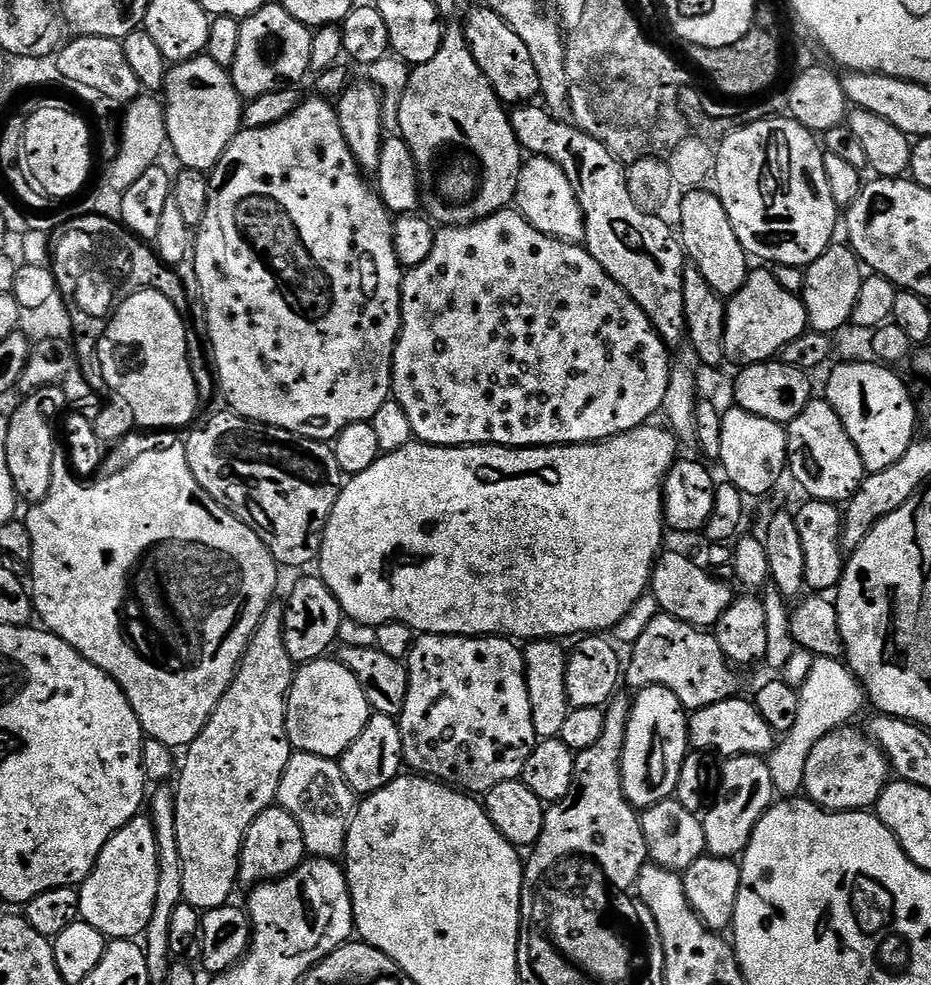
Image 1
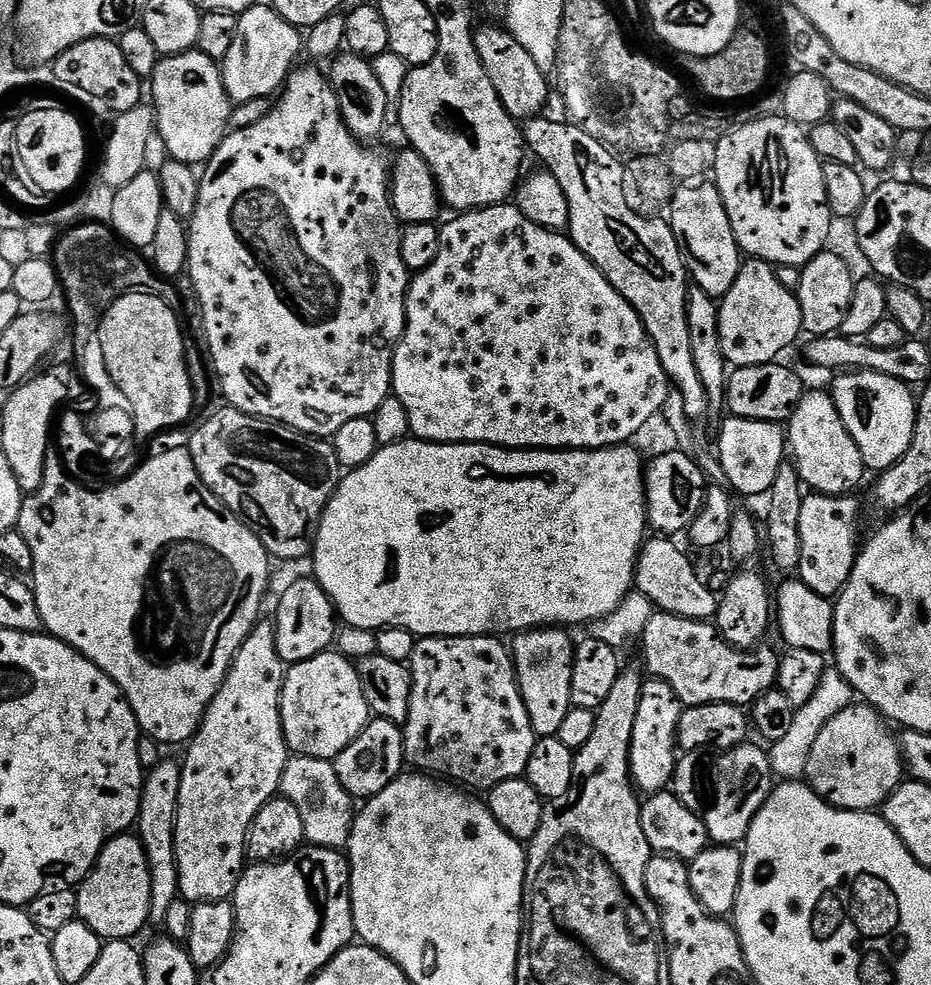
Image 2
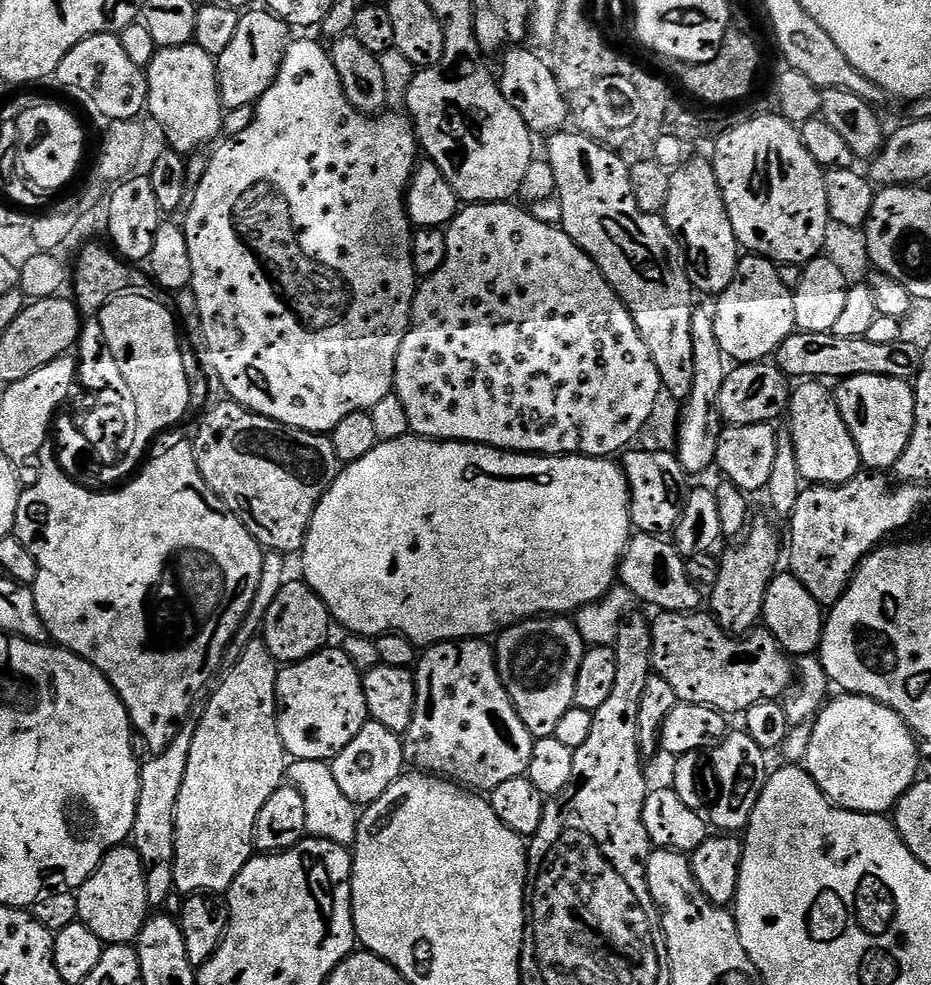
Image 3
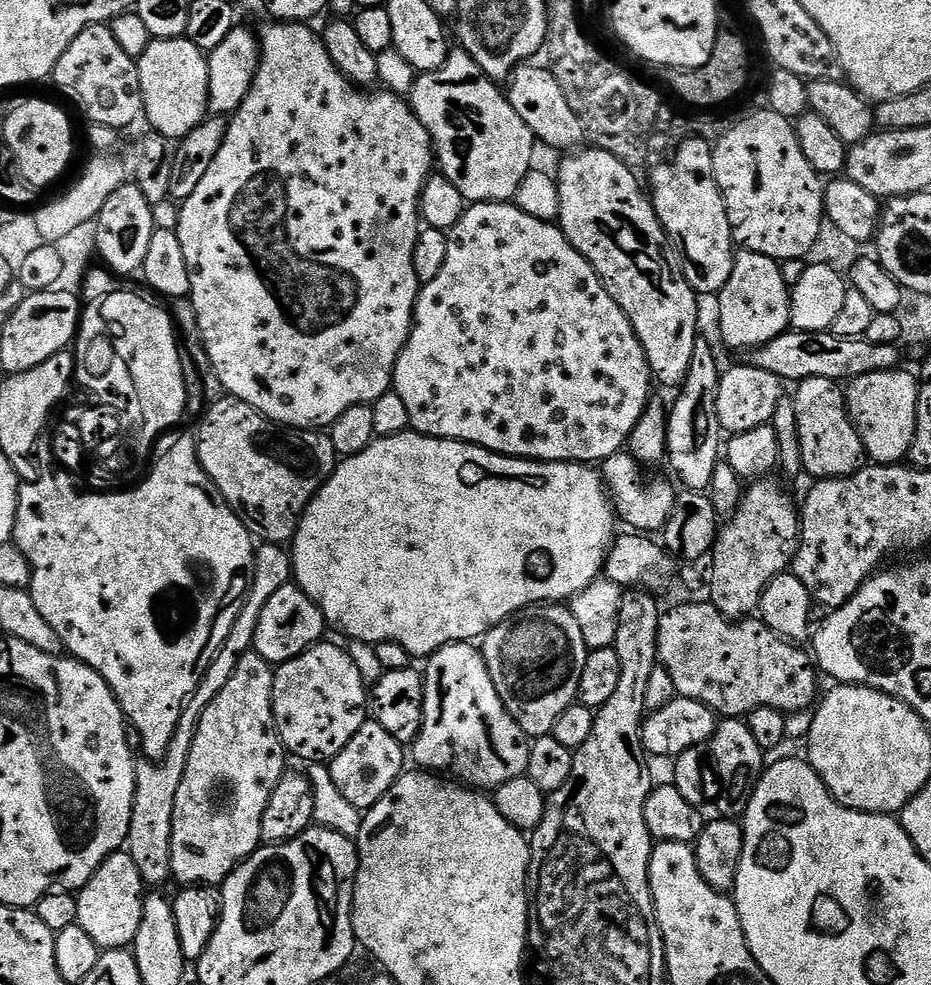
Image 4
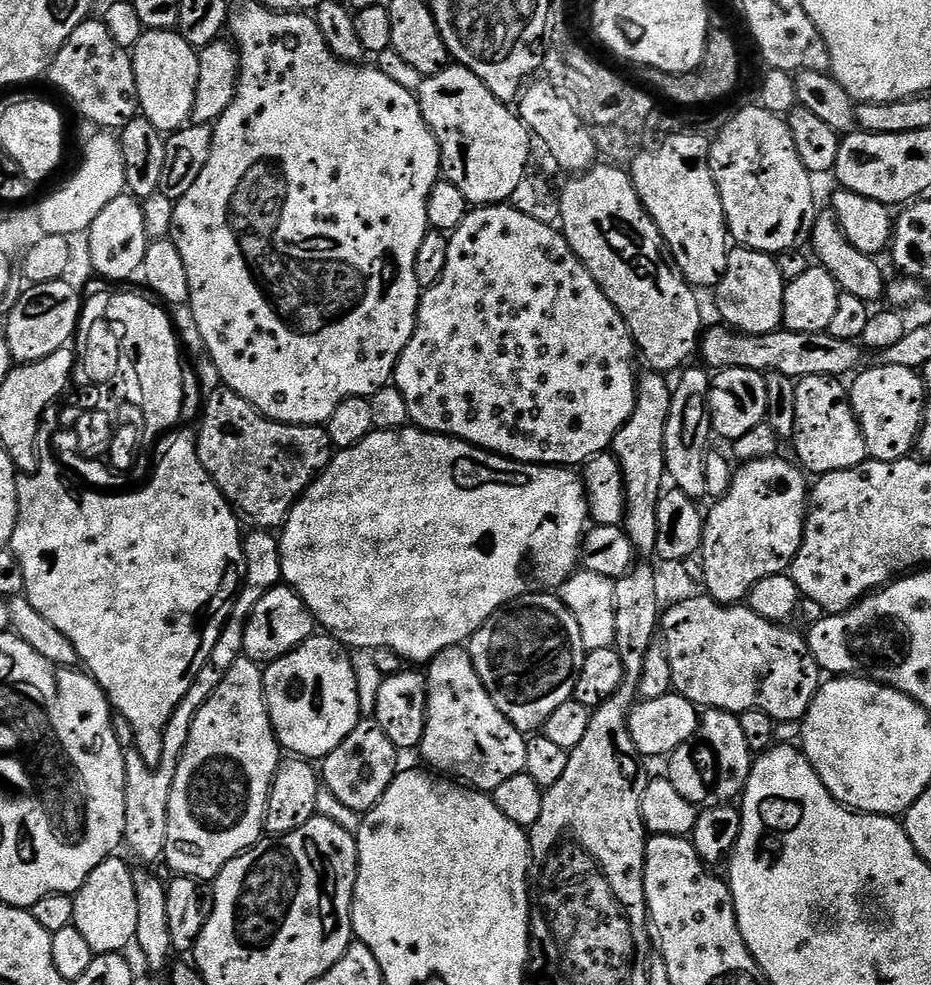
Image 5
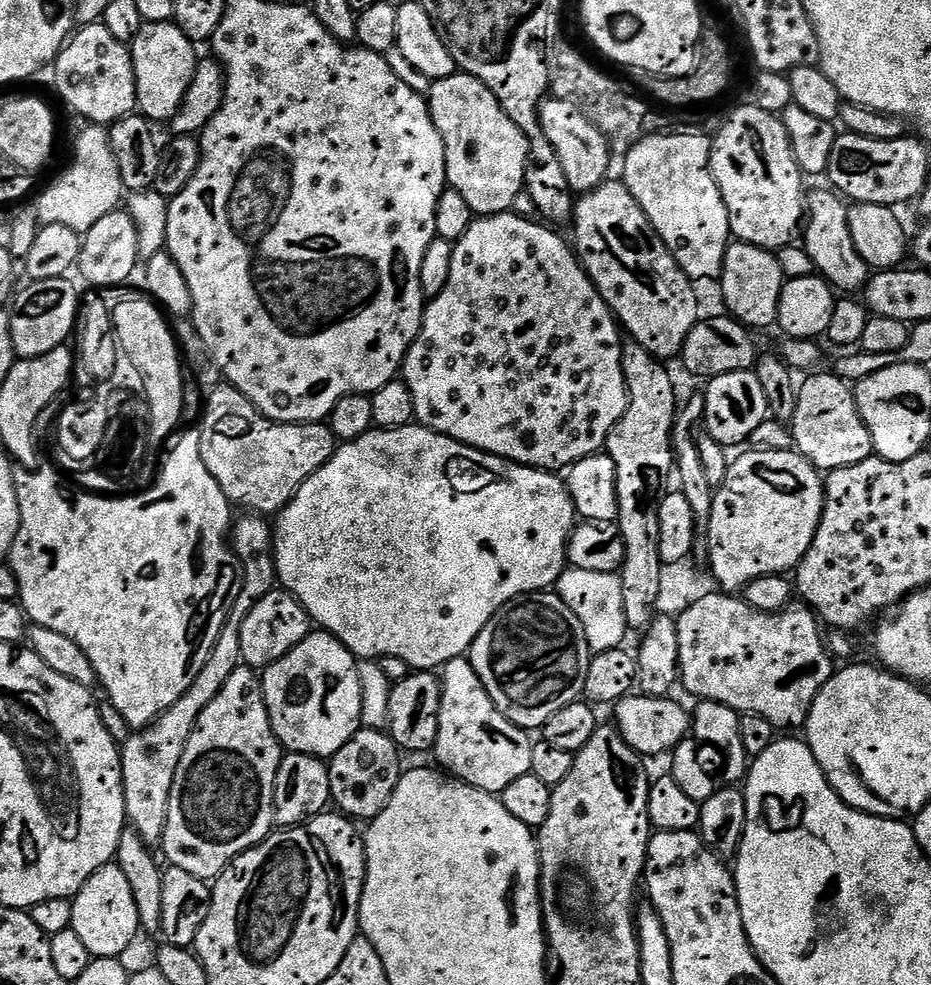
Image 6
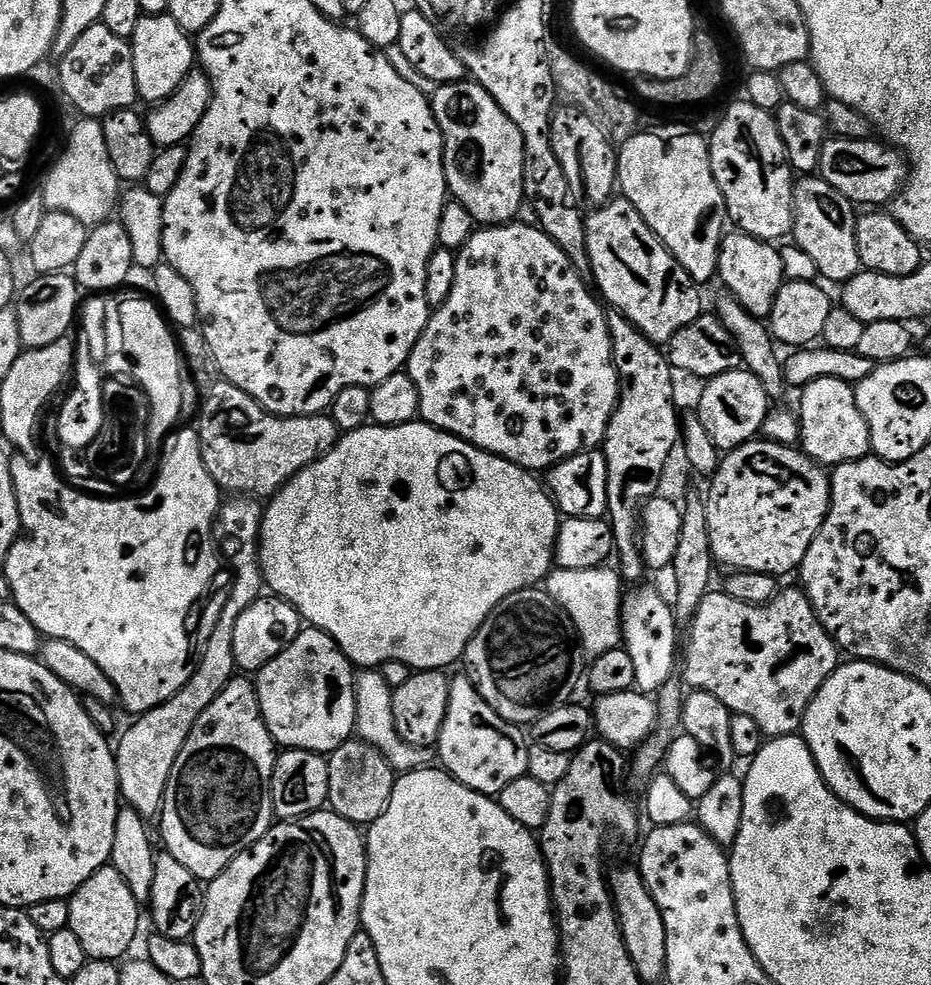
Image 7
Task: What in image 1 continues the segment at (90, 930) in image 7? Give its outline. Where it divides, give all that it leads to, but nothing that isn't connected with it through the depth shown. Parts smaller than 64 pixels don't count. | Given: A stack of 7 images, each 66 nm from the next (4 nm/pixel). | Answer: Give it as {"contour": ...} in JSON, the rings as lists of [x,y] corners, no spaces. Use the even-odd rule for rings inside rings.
{"contour":[[[141,814],[126,822],[126,826],[114,833],[106,846],[102,846],[102,854],[98,854],[94,870],[84,879],[84,883],[79,885],[80,919],[94,926],[94,930],[101,932],[109,941],[143,937],[148,931],[148,923],[154,914],[154,902],[158,898],[159,857],[156,831],[151,819]]]}

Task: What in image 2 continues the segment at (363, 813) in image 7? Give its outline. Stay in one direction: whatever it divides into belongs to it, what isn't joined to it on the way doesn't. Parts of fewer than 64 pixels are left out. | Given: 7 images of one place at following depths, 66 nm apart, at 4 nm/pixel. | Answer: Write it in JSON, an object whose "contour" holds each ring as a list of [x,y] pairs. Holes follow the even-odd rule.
{"contour":[[[379,718],[369,719],[362,734],[358,734],[358,738],[354,738],[354,742],[336,756],[334,763],[338,782],[342,782],[344,789],[357,801],[367,802],[382,794],[382,790],[386,790],[386,786],[390,786],[390,782],[394,782],[406,768],[401,725]]]}

